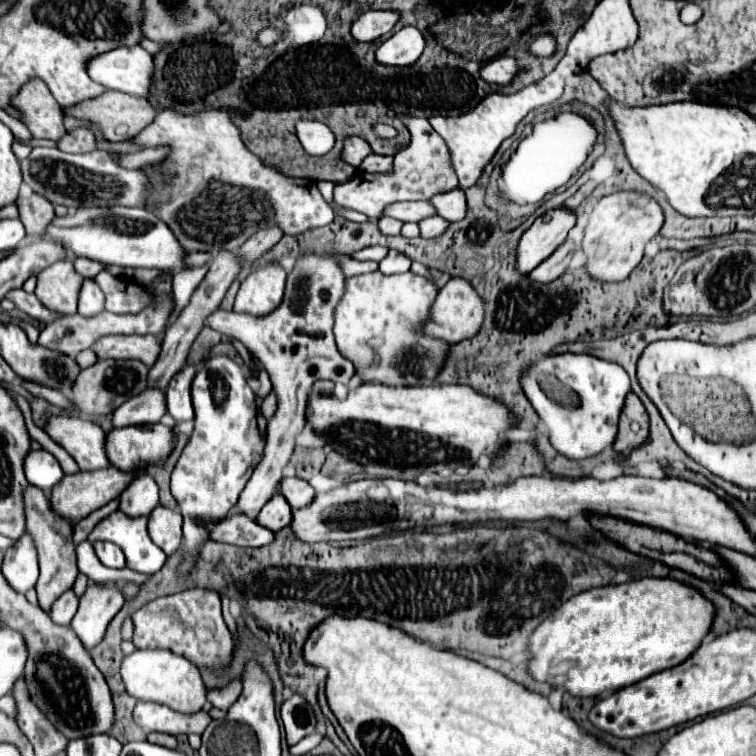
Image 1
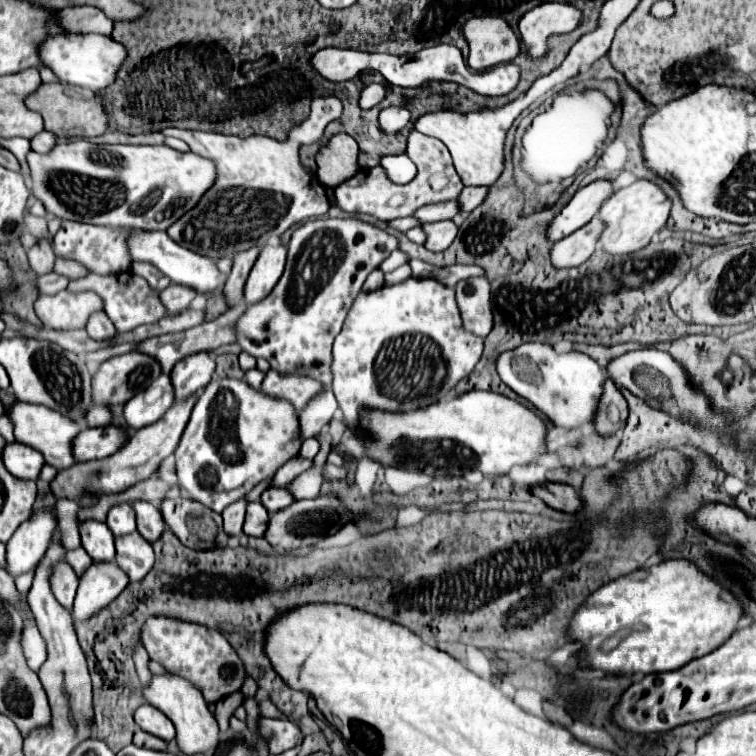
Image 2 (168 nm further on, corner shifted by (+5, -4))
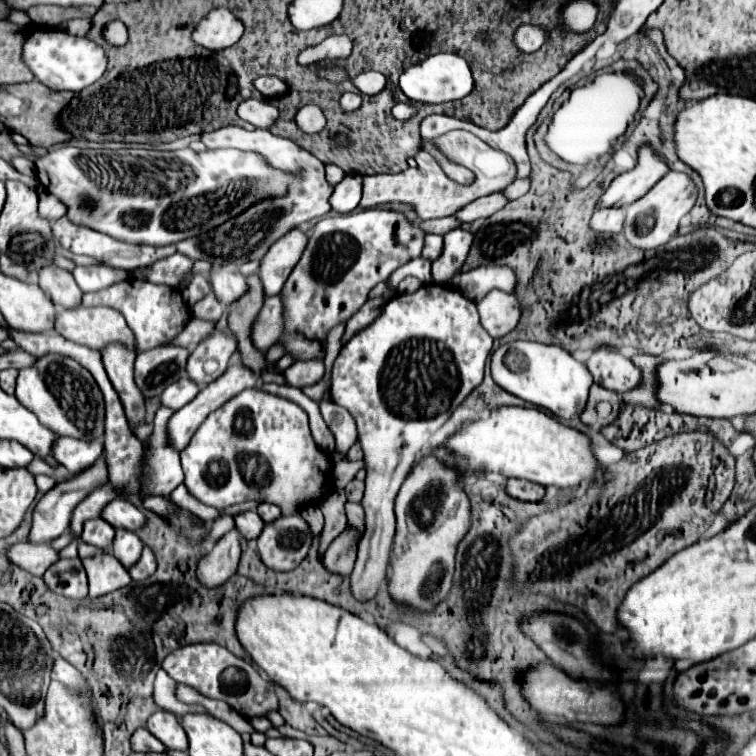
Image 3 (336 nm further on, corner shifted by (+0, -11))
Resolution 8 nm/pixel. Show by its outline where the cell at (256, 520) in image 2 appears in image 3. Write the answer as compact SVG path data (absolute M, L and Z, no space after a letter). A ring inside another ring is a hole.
M246 511L246 513L234 515L234 527L240 531L240 535L244 539L250 541L260 535L260 531L264 529L264 521L260 519L260 515L256 511Z

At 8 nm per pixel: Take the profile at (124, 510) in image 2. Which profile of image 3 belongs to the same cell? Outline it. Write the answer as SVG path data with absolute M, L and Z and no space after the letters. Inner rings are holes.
M116 529L112 549L114 549L114 557L128 569L132 567L132 563L136 563L136 559L140 559L144 543L134 533L126 529Z

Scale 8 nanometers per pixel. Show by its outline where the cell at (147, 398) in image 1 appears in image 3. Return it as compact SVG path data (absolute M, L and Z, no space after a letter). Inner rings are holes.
M182 377L160 395L160 401L162 401L162 405L166 405L170 409L182 409L188 401L192 401L192 397L198 395L198 391L200 391L200 387L196 387L196 383L192 383L192 379Z

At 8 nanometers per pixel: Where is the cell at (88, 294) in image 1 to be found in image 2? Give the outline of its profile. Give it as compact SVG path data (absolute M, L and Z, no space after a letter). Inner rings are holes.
M105 312L91 314L89 320L87 320L85 330L93 340L105 340L105 338L113 338L115 336L115 326L111 324L111 320L107 318Z

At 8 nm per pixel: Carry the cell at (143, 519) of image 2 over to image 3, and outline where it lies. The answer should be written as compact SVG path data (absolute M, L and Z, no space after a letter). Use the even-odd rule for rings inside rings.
M114 499L112 503L108 503L106 507L104 507L104 511L102 511L102 515L100 515L104 521L108 521L112 527L116 527L116 529L120 529L120 527L124 527L124 529L128 529L128 531L134 531L134 529L138 529L138 527L142 527L144 525L144 521L146 521L146 517L132 505L132 503L128 503L126 499Z

